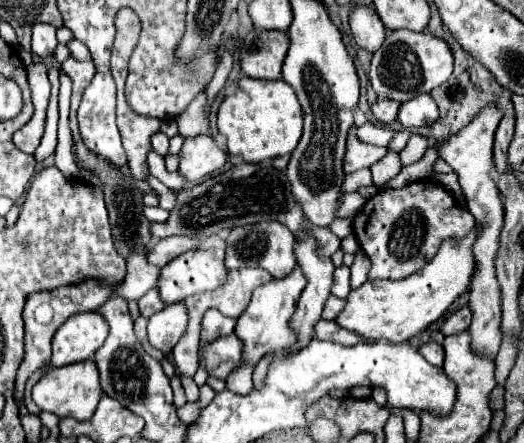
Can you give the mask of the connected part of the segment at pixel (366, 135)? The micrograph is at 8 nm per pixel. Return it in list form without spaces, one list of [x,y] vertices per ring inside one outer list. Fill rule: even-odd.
[[[366,122],[364,126],[358,126],[358,128],[356,128],[356,136],[358,136],[362,142],[374,144],[374,146],[386,146],[386,144],[392,140],[394,130],[392,130],[392,128],[376,126],[376,124],[372,124],[372,122]]]

